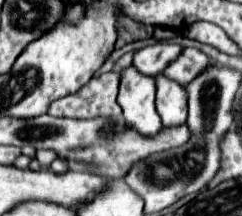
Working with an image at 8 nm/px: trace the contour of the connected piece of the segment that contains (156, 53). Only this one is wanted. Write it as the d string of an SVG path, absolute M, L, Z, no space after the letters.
M156 43L152 47L144 47L134 55L134 67L144 73L154 77L156 73L162 73L180 53L184 47L180 45L170 45L170 43Z

